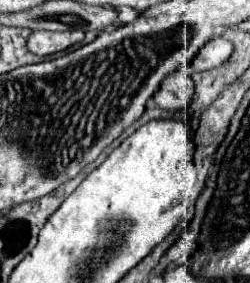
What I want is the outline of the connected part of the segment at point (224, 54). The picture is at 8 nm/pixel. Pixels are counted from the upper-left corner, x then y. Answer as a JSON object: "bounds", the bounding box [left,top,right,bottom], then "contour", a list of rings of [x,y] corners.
{"bounds":[192,37,234,71],"contour":[[[216,37],[212,41],[208,41],[200,53],[196,55],[196,59],[192,61],[192,69],[194,71],[208,71],[208,69],[216,69],[222,63],[226,63],[230,59],[234,51],[234,45],[230,41],[226,41],[224,37]]]}

